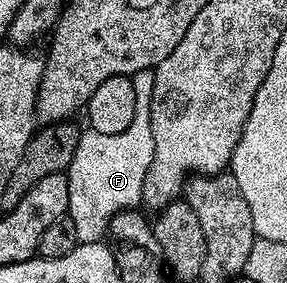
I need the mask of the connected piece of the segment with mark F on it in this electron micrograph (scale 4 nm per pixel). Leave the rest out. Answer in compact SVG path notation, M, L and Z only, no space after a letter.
M144 69L132 74L135 90L135 113L133 121L124 132L104 134L93 129L82 130L75 155L67 170L69 178L69 211L71 223L75 223L78 242L101 241L108 234L111 219L119 211L141 205L143 179L155 151L151 134L149 111L154 90L154 73Z

